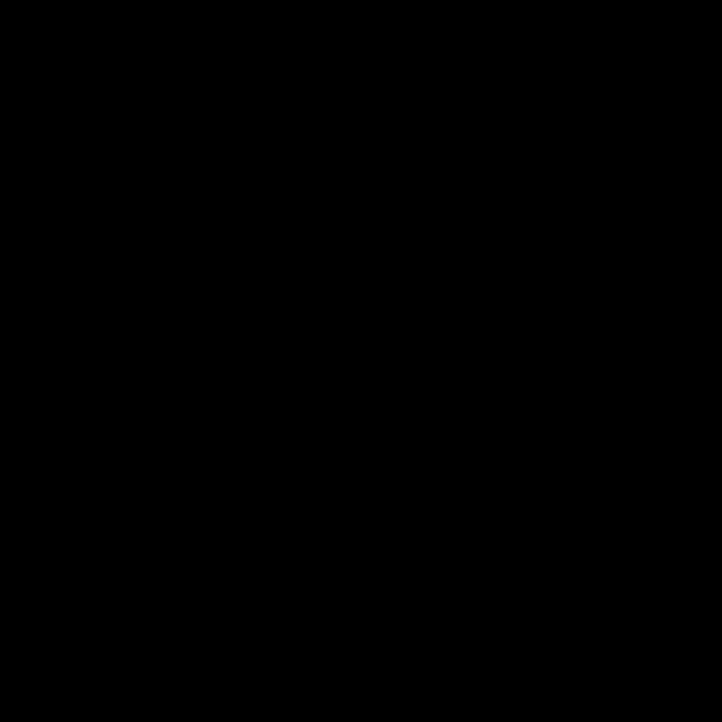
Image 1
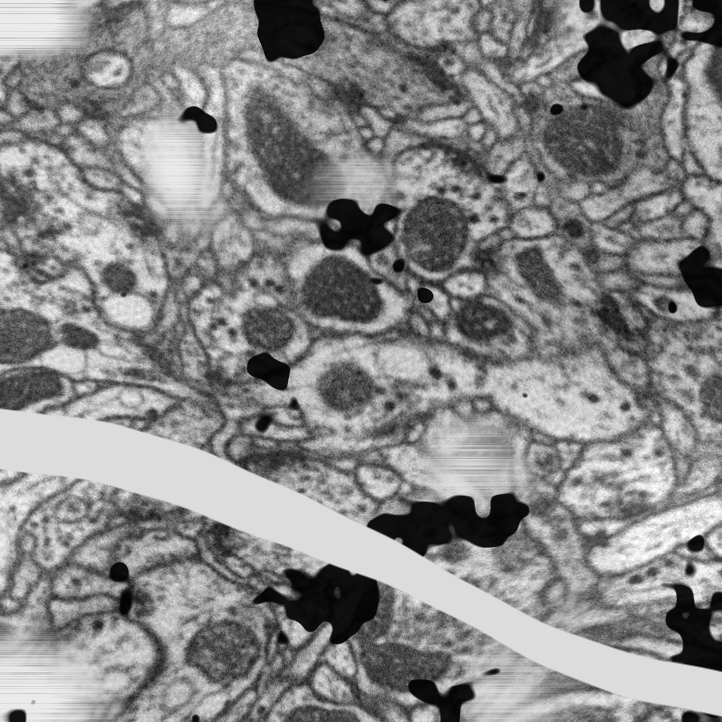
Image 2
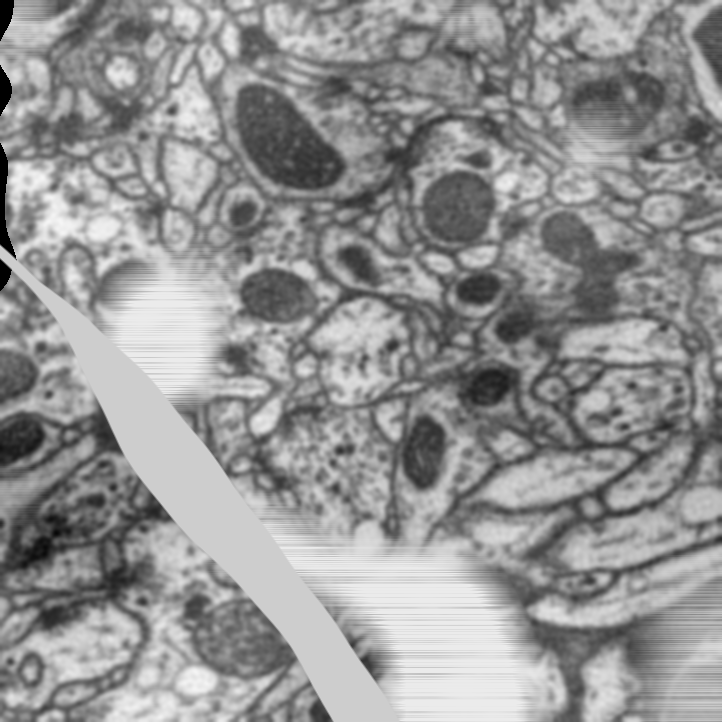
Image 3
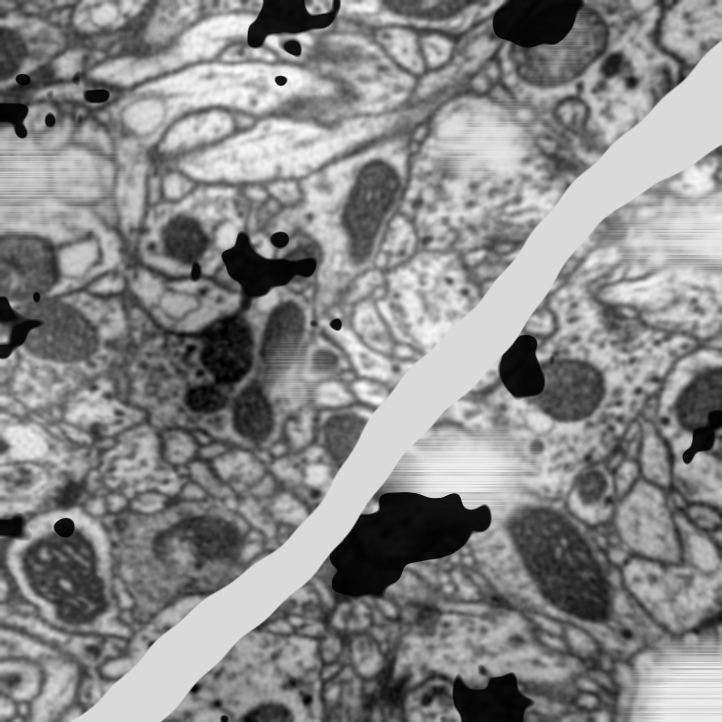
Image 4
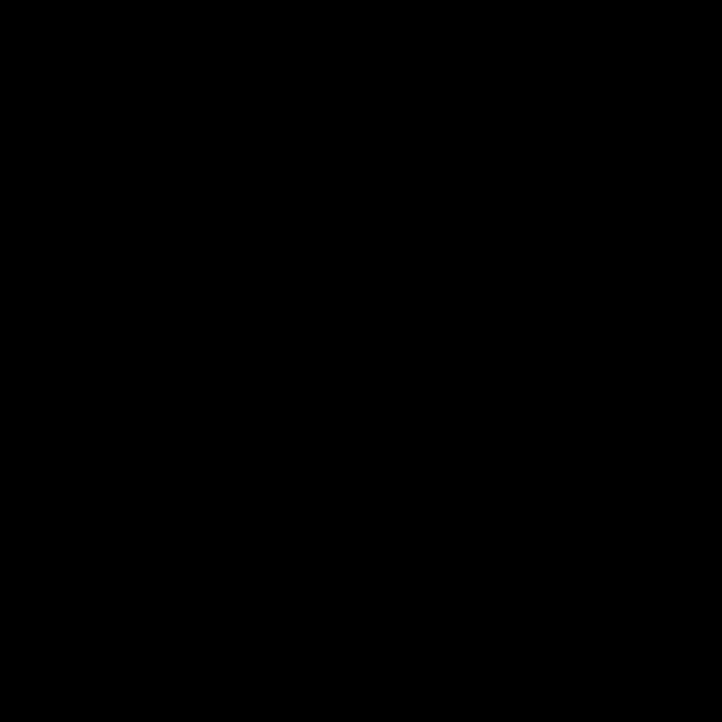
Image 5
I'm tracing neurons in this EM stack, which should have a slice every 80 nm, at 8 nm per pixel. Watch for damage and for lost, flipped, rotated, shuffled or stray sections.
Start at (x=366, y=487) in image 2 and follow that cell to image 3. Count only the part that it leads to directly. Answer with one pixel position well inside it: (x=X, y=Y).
(x=390, y=418)

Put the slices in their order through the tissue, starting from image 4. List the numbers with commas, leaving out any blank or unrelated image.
4, 3, 2

